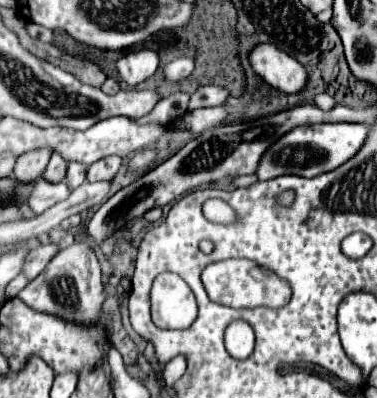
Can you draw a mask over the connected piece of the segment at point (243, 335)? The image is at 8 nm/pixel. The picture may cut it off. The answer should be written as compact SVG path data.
M233 321L225 331L225 347L231 357L247 359L253 353L255 335L253 329L243 321Z

